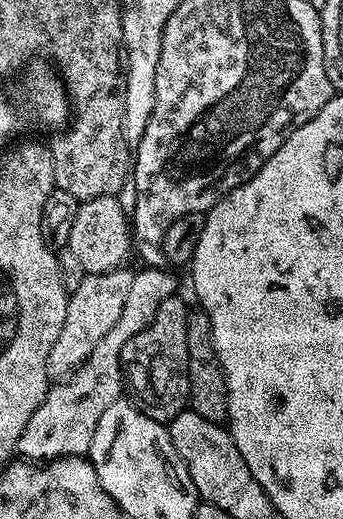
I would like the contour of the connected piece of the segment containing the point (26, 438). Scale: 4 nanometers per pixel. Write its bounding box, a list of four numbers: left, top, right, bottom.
[16,266,177,464]

